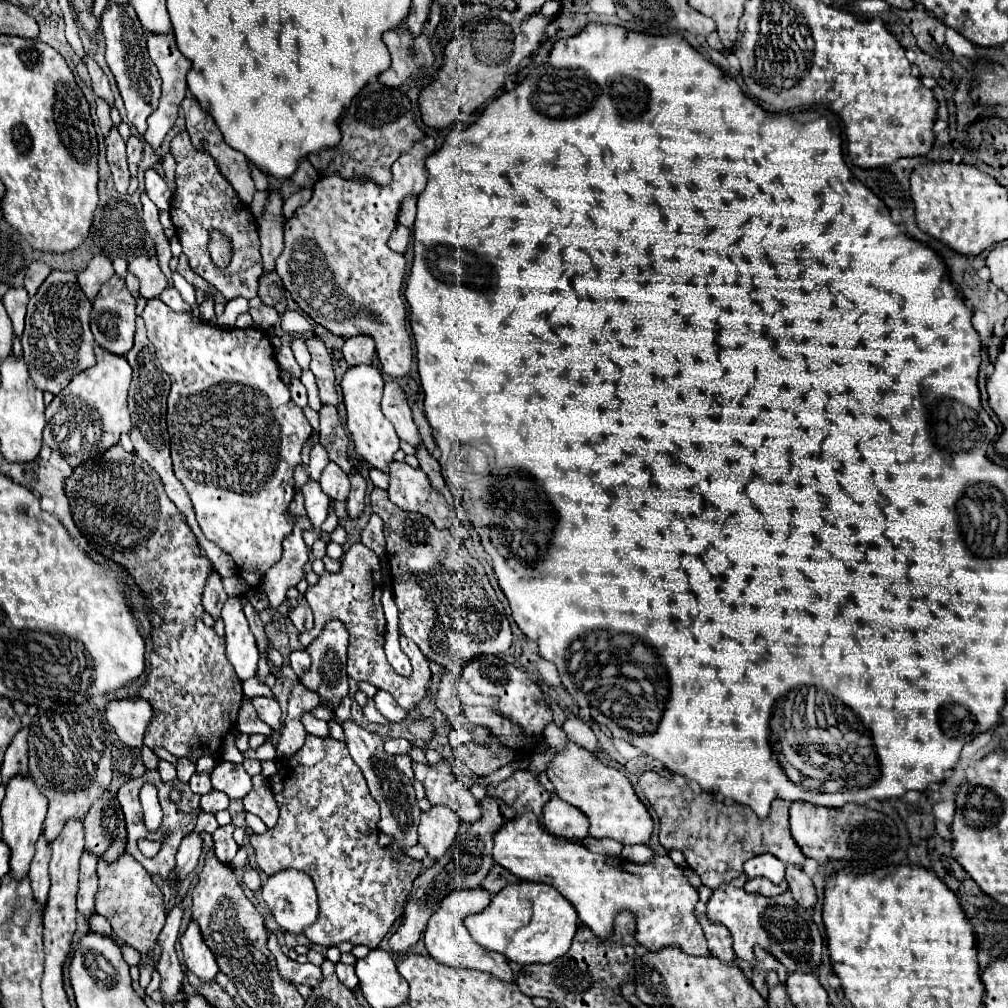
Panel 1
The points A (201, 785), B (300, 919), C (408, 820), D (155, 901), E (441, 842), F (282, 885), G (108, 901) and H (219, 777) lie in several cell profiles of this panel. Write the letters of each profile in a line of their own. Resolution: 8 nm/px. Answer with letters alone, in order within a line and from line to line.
A
B F
C
D G
E
H

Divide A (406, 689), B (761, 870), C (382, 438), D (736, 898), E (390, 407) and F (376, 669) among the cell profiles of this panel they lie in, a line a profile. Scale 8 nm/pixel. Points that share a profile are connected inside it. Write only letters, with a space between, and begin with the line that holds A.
A F
B
C
D
E

